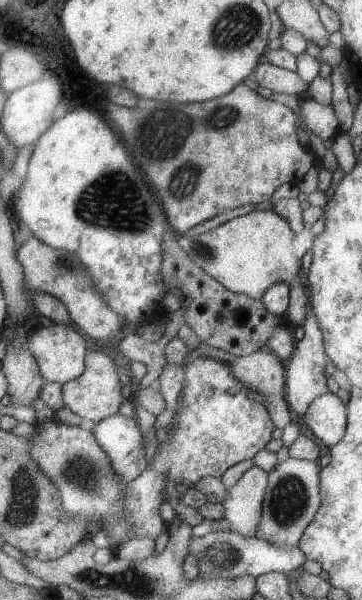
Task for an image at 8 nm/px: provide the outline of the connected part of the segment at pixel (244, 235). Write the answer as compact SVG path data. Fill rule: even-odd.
M274 210L250 211L240 218L234 217L216 230L192 238L183 234L178 236L183 249L200 268L228 290L253 299L262 299L271 286L288 283L294 276L299 276L302 258L296 258L292 252L294 238L295 229Z

